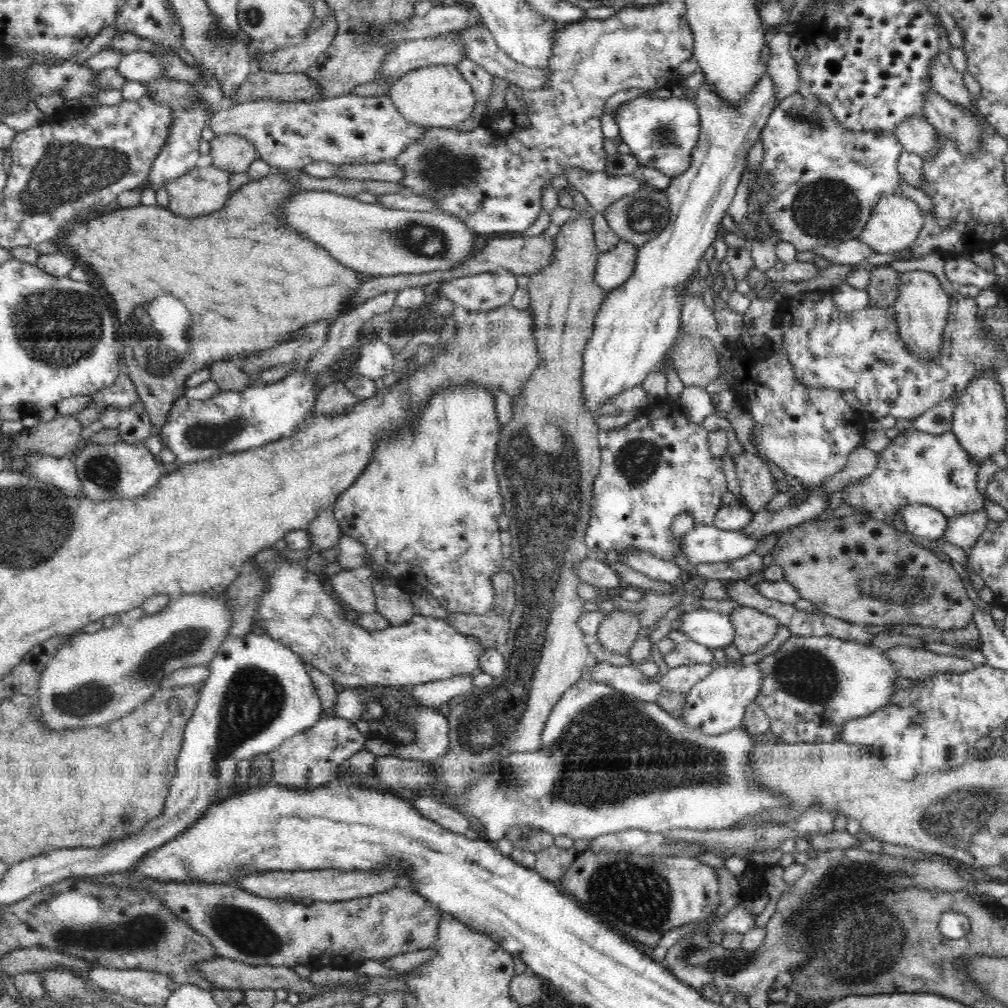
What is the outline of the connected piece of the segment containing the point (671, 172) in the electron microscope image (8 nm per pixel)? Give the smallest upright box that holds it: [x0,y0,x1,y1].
[614,96,701,178]

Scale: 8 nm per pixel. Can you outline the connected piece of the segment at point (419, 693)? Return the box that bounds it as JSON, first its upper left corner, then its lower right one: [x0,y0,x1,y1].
[412,676,475,709]

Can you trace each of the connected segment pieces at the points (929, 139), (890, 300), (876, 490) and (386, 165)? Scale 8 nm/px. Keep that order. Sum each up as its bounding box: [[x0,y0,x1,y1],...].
[[895,116,938,158],[868,265,901,307],[843,429,984,524],[337,160,405,183]]

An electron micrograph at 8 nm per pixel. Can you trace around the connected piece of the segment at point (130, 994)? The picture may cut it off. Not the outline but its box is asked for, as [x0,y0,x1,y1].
[83,967,177,1004]

